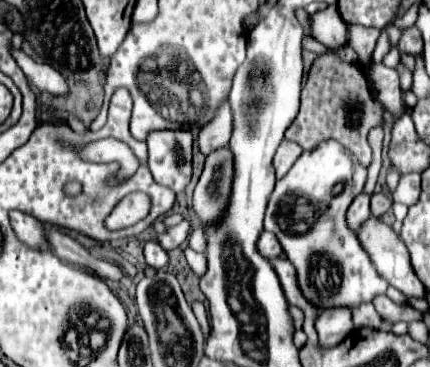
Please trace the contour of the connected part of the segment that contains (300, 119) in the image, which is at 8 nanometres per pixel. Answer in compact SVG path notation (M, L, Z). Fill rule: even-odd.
M327 52L317 56L309 70L307 84L301 90L301 110L285 132L285 138L297 142L303 146L303 150L313 150L321 140L333 138L353 152L367 168L371 164L371 146L367 142L367 134L373 126L381 124L383 108L375 100L361 66L341 62L333 52Z

